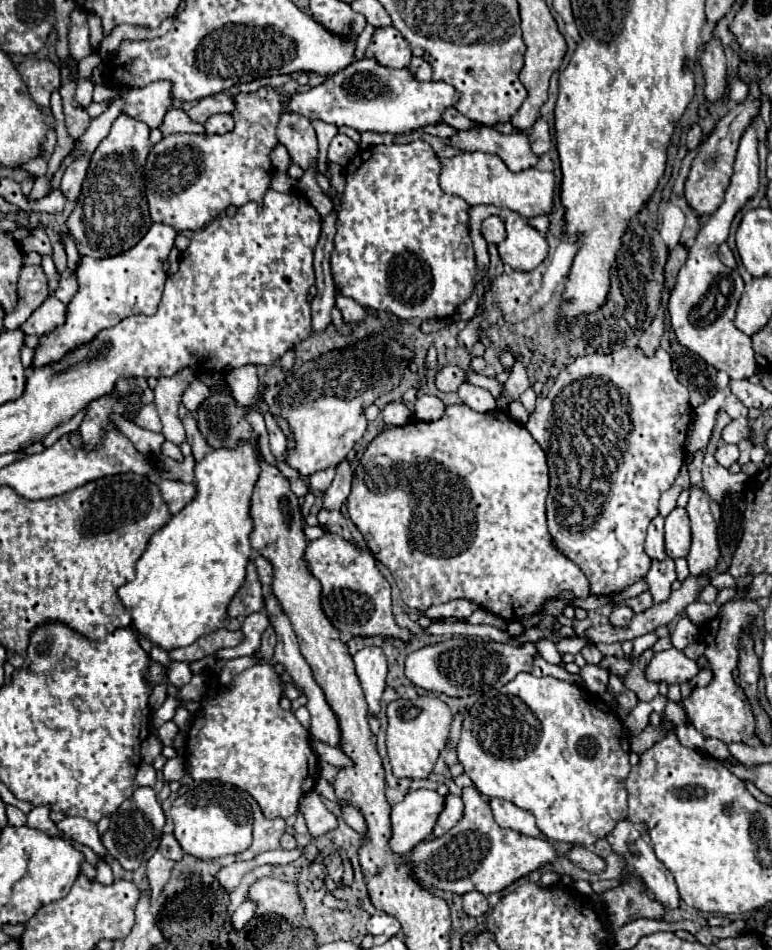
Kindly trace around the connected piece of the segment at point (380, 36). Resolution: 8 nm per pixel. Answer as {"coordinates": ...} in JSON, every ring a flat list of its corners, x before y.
{"coordinates":[[377,27,365,51,365,57,375,59,383,67,403,69,409,65,413,55,409,53,407,41,395,27]]}

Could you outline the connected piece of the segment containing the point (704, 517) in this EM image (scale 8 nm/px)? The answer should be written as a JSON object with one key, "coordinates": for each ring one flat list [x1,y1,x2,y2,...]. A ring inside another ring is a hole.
{"coordinates":[[691,487,687,513,693,531,691,551,687,557,689,571,693,577,707,577,717,567,719,545,717,545,717,521,713,517,705,491]]}

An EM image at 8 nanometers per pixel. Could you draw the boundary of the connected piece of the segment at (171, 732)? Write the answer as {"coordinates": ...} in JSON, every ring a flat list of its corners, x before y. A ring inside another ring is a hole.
{"coordinates":[[167,721,167,723,163,723,163,725,159,727,157,735,159,735,159,739,161,739,163,745,173,745,173,739,175,739,175,735,177,735,177,725,175,725,173,721]]}

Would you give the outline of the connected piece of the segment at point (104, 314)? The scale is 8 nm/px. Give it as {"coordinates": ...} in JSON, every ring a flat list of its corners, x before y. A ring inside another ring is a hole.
{"coordinates":[[153,223,147,235,133,249,129,249,129,253,121,253,121,257,109,257,105,261,83,257,75,271,79,291,67,305,67,321,63,327,57,327,55,331,41,337,41,343,35,349,33,367,59,361,73,347,91,341,101,329,115,327,129,315,155,315,167,279,163,261,167,261,177,235,179,231,171,225]]}

